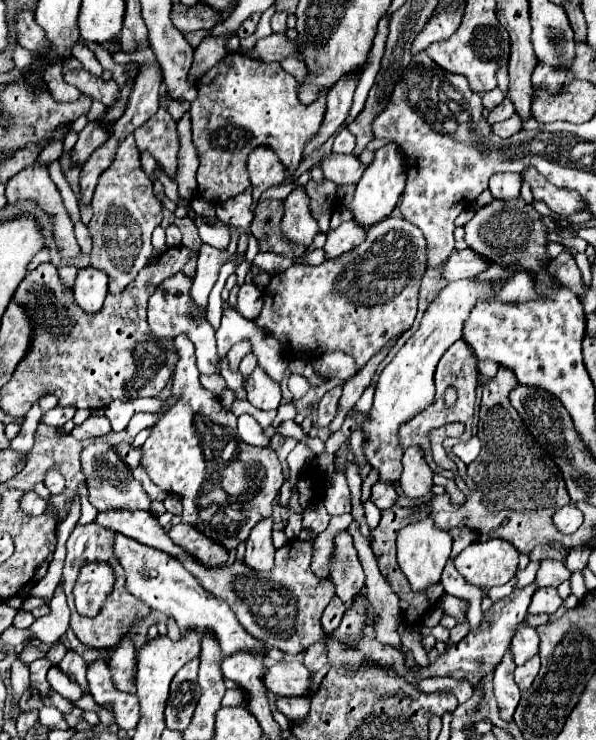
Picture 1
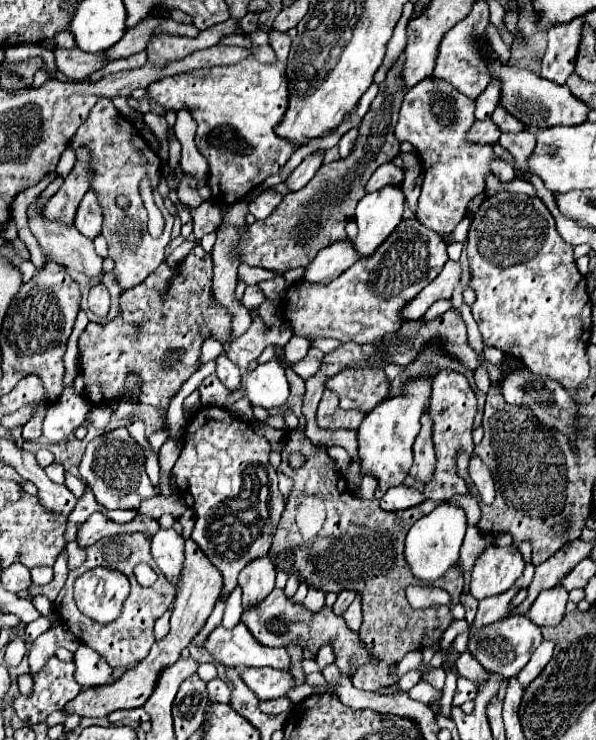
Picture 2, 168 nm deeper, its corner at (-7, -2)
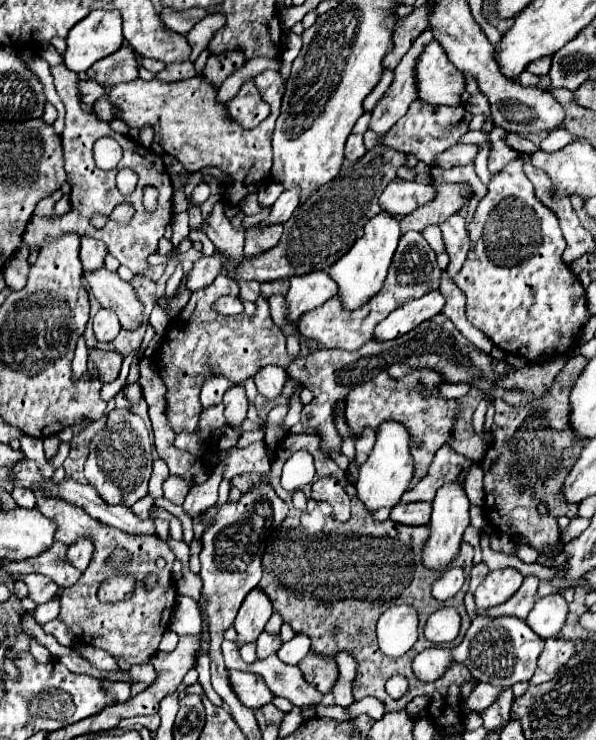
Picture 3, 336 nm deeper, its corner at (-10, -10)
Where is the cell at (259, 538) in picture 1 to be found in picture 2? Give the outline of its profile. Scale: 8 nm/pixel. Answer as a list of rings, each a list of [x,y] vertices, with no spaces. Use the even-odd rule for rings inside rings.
[[[268,556],[258,558],[258,562],[250,562],[238,578],[238,586],[242,588],[242,608],[250,610],[258,606],[272,590],[274,590],[274,566]]]

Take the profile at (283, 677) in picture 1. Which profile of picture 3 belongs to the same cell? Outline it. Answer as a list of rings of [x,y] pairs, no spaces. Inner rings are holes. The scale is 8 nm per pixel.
[[[229,670],[229,680],[231,680],[231,686],[233,686],[235,694],[239,696],[239,700],[245,706],[261,708],[265,704],[271,704],[273,698],[275,698],[271,694],[271,690],[267,690],[267,684],[263,682],[263,678],[259,678],[257,674]]]

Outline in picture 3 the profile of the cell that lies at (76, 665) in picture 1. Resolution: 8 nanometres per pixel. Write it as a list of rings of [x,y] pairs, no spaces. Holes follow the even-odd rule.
[[[31,638],[30,641],[30,653],[38,663],[47,664],[51,662],[50,652],[44,648],[44,646],[41,646],[39,643],[33,640],[33,638]]]

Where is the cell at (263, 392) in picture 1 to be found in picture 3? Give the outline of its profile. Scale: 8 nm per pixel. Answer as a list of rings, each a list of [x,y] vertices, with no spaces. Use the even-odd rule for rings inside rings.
[[[265,366],[255,374],[257,390],[267,400],[279,398],[285,382],[287,382],[287,372],[281,366]]]

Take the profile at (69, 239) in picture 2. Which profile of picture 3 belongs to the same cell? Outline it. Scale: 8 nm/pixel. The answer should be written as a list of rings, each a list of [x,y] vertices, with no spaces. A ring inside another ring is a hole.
[[[99,268],[93,272],[85,270],[83,278],[99,304],[103,308],[115,310],[123,328],[131,330],[141,322],[143,306],[137,300],[129,282],[123,282],[115,272],[109,272],[107,268]]]

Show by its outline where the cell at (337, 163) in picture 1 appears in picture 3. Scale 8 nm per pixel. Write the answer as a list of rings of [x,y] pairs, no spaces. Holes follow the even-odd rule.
[[[395,178],[383,190],[383,194],[379,198],[379,206],[383,206],[385,212],[405,216],[405,214],[411,214],[421,204],[433,200],[433,196],[435,196],[433,186],[425,186],[425,184],[417,184],[417,182],[411,182],[411,180]]]

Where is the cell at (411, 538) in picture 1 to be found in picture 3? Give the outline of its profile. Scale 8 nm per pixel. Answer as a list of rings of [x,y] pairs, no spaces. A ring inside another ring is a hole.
[[[459,484],[439,488],[433,500],[433,514],[429,522],[431,534],[423,544],[423,566],[435,572],[443,572],[459,556],[459,546],[463,542],[463,532],[467,526],[469,526],[469,498],[465,490]]]

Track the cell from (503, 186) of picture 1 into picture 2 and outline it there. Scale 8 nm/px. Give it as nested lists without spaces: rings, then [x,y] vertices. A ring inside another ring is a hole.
[[[496,158],[492,162],[492,172],[500,178],[500,180],[512,180],[514,178],[514,166],[510,162],[504,162],[502,158]]]

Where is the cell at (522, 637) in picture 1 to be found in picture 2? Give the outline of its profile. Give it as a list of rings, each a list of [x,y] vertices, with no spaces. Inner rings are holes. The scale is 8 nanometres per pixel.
[[[514,614],[510,618],[502,618],[470,634],[468,652],[480,662],[480,666],[486,672],[496,672],[504,678],[512,678],[512,676],[518,676],[518,672],[528,664],[532,652],[540,646],[540,642],[542,642],[540,628],[528,616]]]

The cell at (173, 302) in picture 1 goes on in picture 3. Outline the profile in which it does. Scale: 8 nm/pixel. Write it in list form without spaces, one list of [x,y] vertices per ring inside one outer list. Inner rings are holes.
[[[243,384],[231,386],[231,388],[227,390],[225,398],[223,398],[223,404],[225,404],[227,424],[229,424],[229,426],[239,426],[239,424],[247,418],[247,406],[249,406]]]

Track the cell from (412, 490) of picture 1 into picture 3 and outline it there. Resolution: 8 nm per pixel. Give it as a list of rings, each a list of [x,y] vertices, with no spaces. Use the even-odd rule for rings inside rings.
[[[431,370],[411,372],[401,380],[393,380],[387,374],[379,374],[377,378],[353,388],[347,394],[347,398],[345,398],[347,424],[355,434],[361,434],[361,430],[365,426],[371,426],[373,430],[377,430],[377,426],[383,420],[403,422],[411,434],[411,454],[415,460],[415,476],[423,478],[427,474],[427,468],[429,468],[435,452],[447,442],[447,438],[453,430],[453,422],[457,418],[455,402],[435,396],[435,388],[439,384],[441,384],[439,374],[435,374]],[[417,384],[423,384],[427,388],[425,396],[413,390]]]

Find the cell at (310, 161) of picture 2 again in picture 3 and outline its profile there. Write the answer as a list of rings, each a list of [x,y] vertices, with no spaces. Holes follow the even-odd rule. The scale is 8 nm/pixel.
[[[285,190],[273,204],[271,214],[267,220],[263,220],[261,224],[271,224],[271,222],[287,222],[293,214],[293,210],[299,206],[299,190]]]

